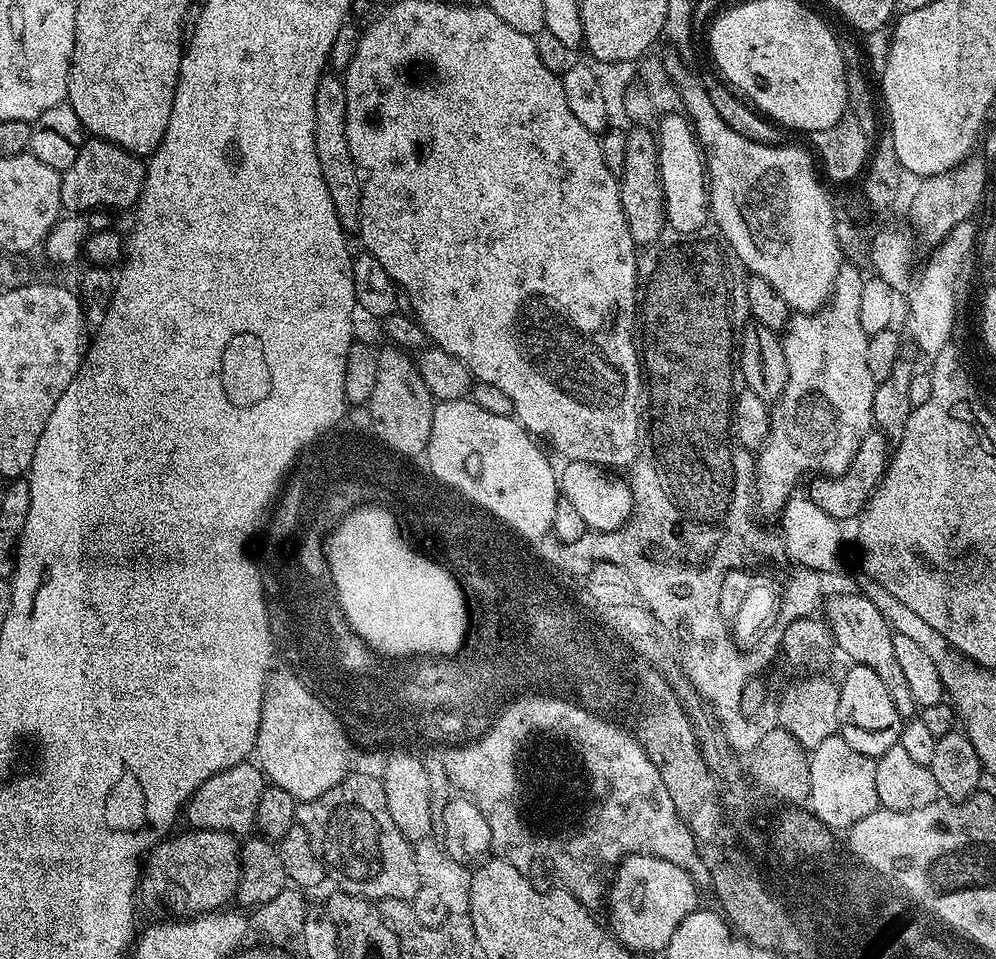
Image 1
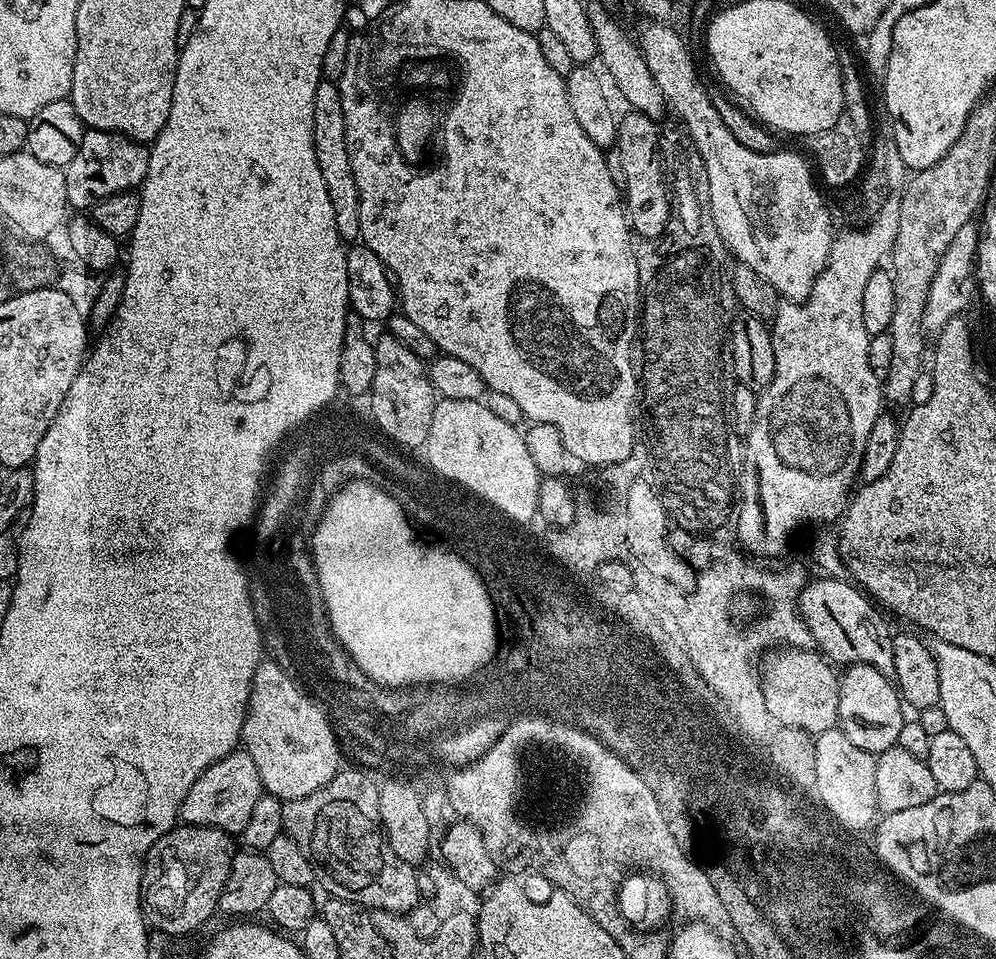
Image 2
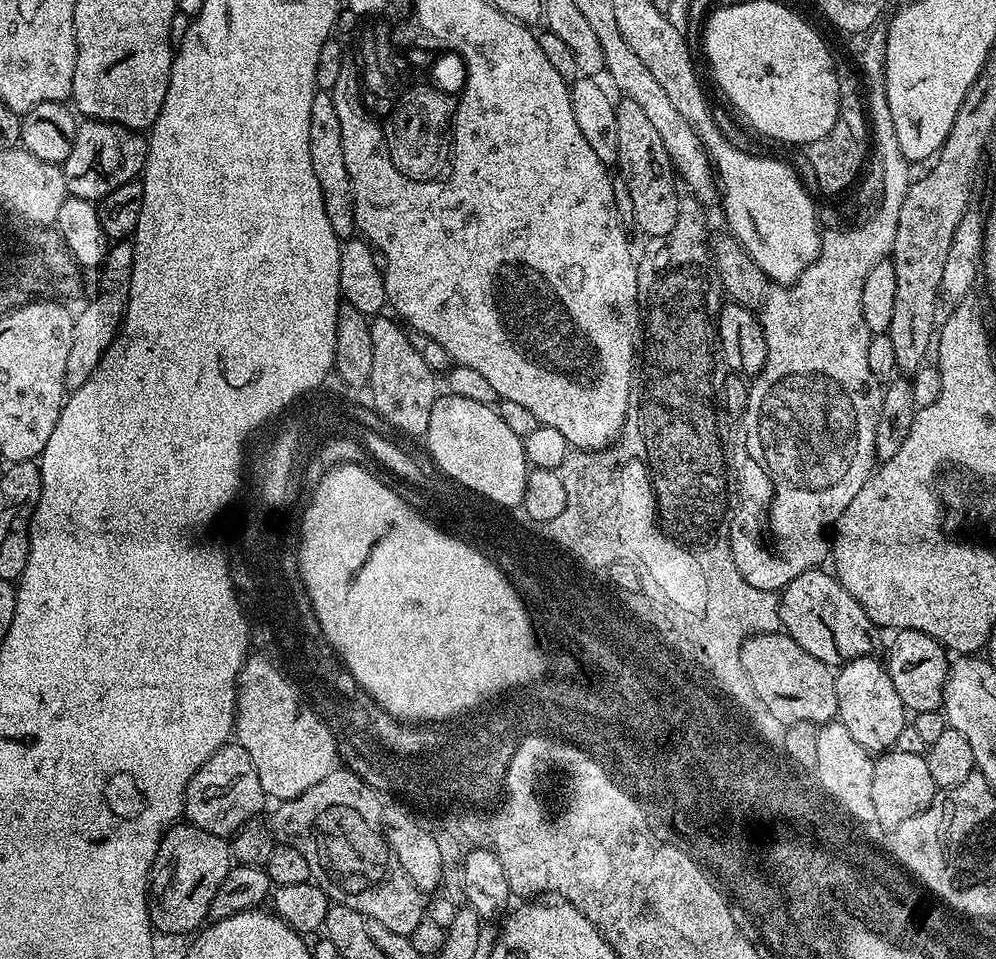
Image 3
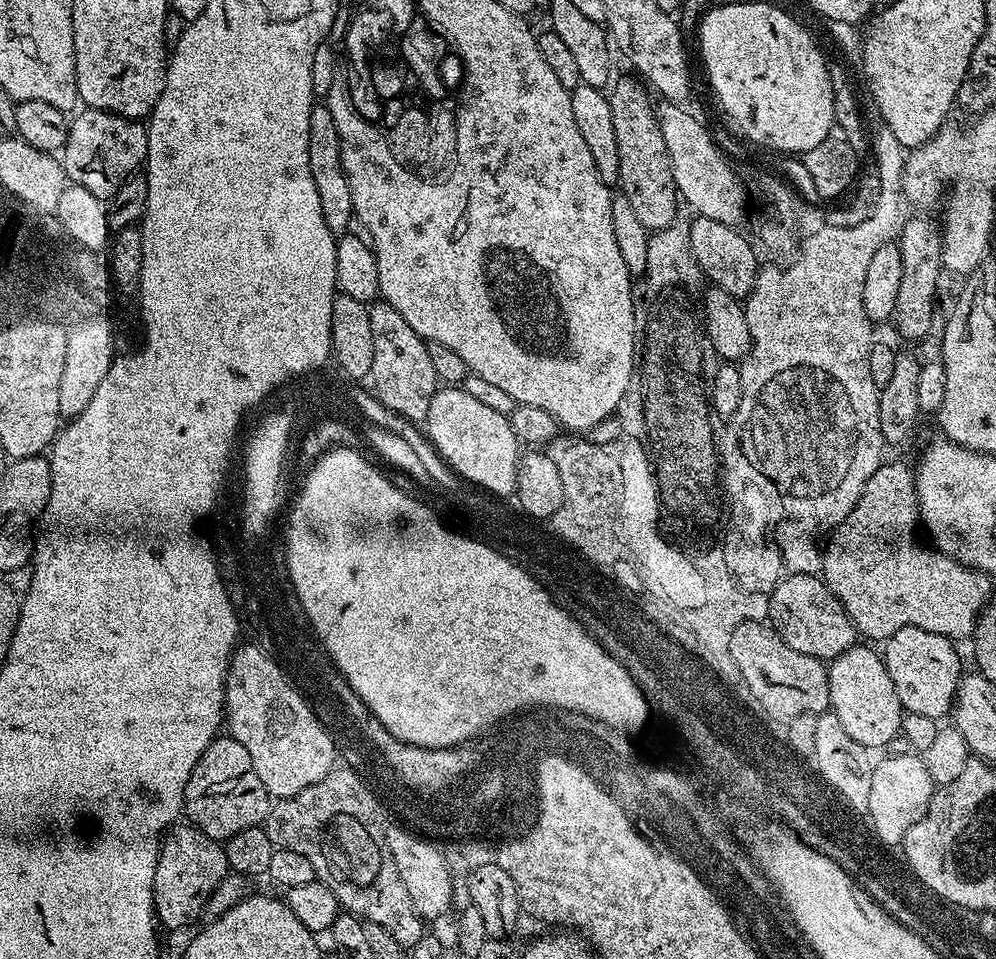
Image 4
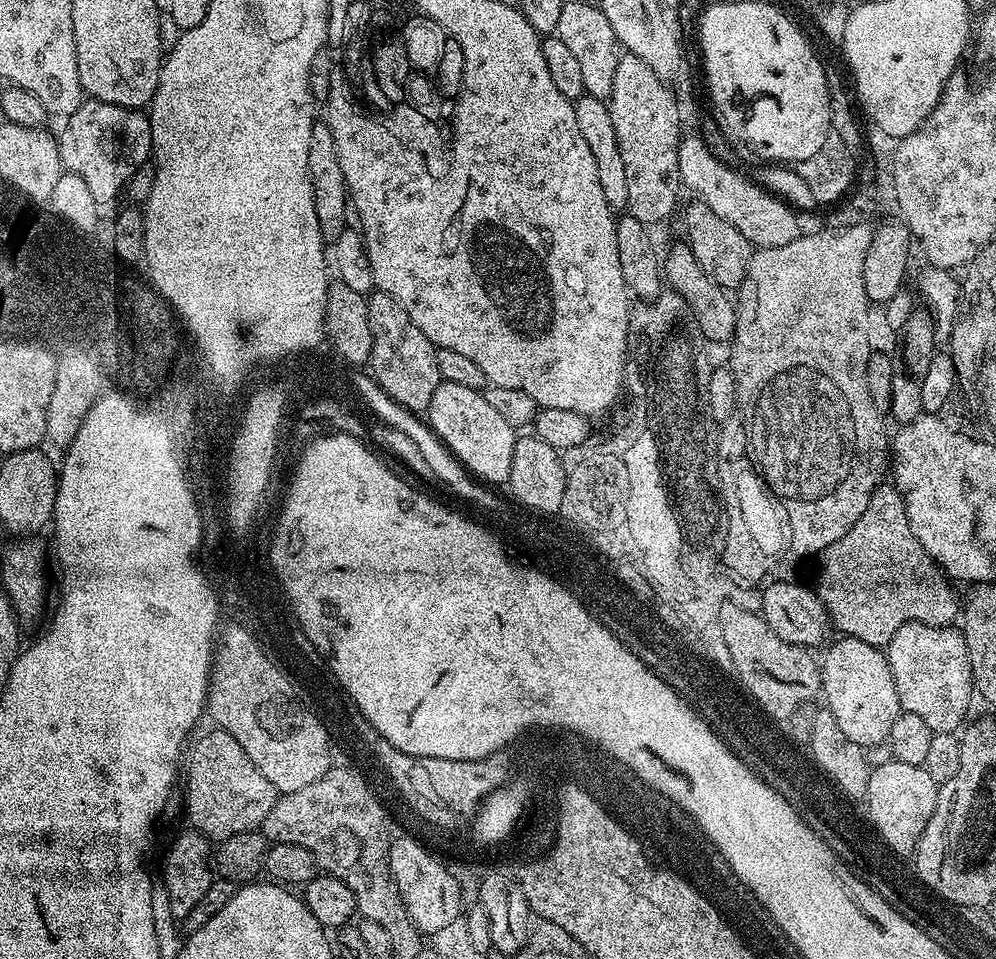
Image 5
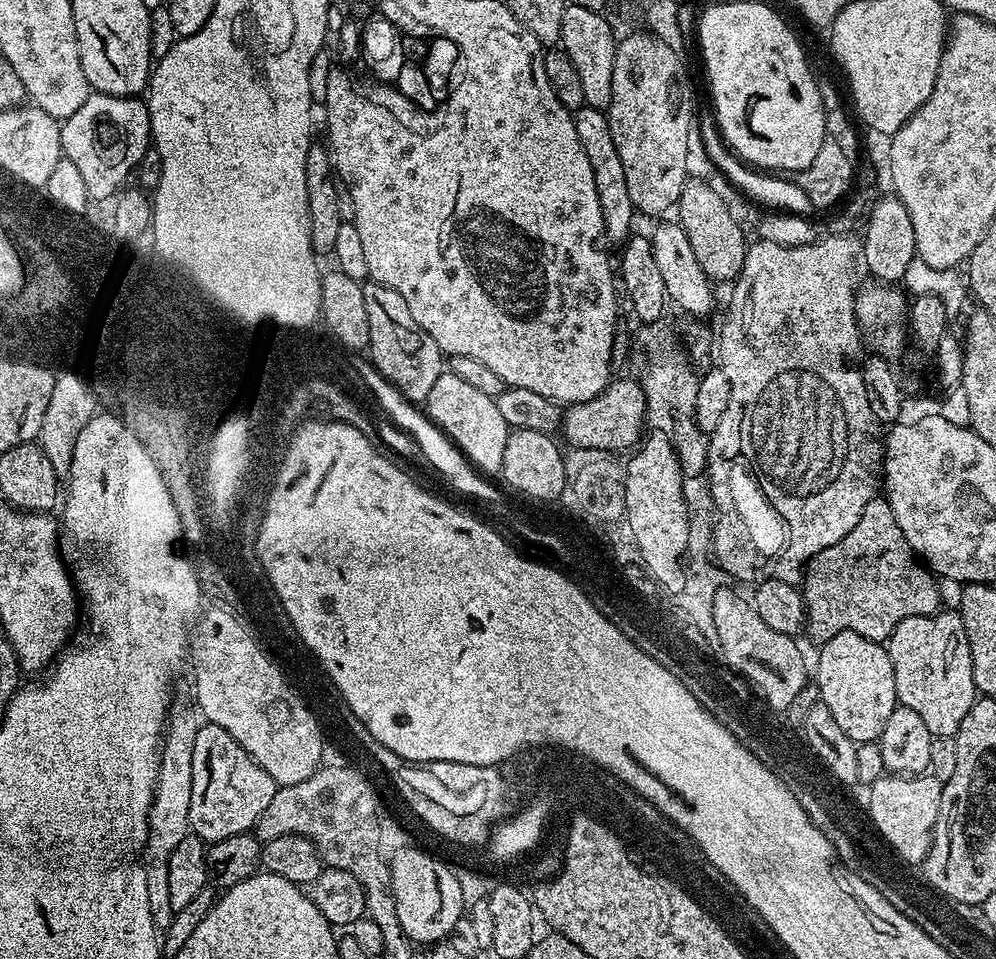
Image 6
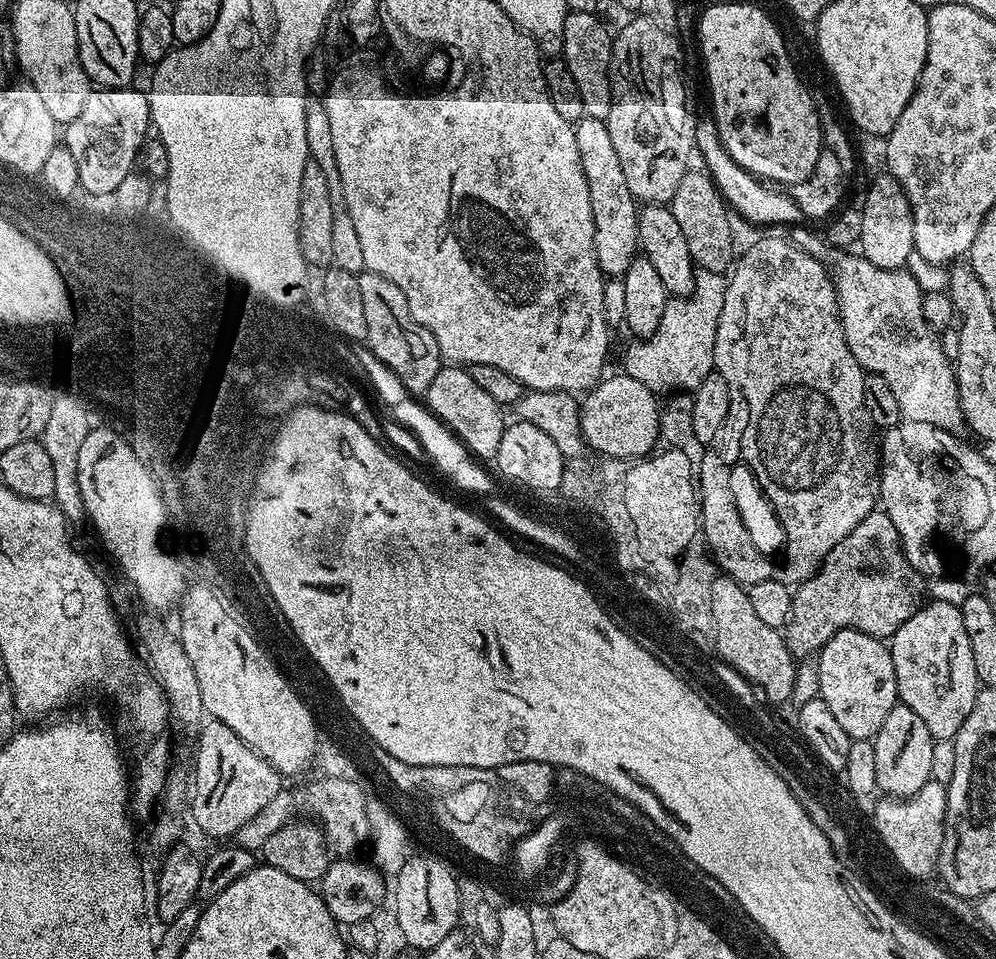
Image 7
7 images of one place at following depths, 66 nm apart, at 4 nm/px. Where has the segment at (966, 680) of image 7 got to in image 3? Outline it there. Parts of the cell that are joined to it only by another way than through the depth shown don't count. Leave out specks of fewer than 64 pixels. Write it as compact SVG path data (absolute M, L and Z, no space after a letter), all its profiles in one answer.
M909 628L899 629L895 633L892 645L888 648L886 667L898 698L902 698L909 713L934 712L943 705L944 683L947 680L950 663L949 653L944 645L939 644L930 634L922 634Z

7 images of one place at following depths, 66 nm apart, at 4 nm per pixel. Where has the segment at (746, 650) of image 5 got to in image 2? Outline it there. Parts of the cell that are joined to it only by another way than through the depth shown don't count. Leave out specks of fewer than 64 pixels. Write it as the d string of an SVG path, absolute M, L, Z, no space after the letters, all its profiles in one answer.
M780 646L763 653L758 671L766 708L773 720L813 734L837 727L840 718L840 676L837 669L819 651Z

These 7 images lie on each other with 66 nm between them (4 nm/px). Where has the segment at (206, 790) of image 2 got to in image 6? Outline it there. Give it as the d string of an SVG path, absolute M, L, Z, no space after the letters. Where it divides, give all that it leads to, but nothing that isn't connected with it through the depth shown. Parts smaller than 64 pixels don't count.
M207 722L201 723L198 738L194 738L194 770L192 771L192 785L190 786L190 822L188 823L191 835L199 836L208 844L216 844L222 838L230 838L243 832L251 833L255 829L258 818L262 818L262 810L266 810L266 806L270 806L270 798L274 798L277 787L274 778L270 778L270 774L266 774L266 770L262 770L262 766L258 766L258 762L254 762L250 758L250 754L246 754L246 750L242 750L240 743L234 738L230 738L230 734L226 734L226 730L222 730L222 726Z

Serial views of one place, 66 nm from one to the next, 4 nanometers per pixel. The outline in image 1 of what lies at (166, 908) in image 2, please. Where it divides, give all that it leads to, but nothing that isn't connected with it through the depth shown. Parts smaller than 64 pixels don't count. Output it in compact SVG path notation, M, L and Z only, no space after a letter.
M205 828L187 831L181 836L172 834L161 840L146 857L138 896L143 907L145 904L156 915L153 917L191 918L215 912L235 897L240 885L241 841L230 832Z

